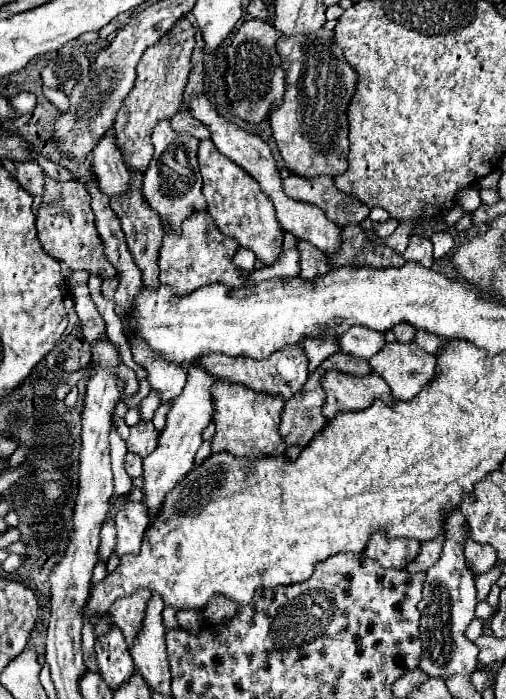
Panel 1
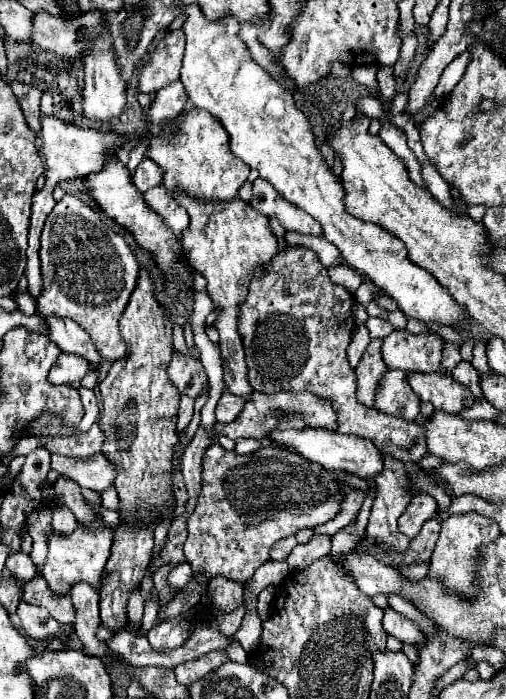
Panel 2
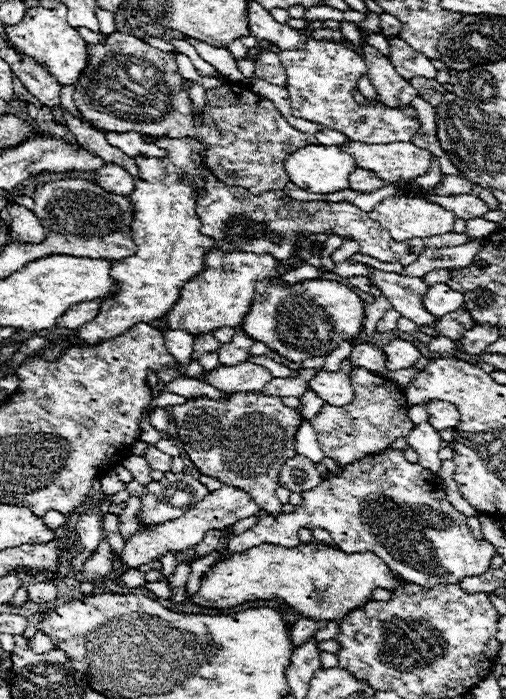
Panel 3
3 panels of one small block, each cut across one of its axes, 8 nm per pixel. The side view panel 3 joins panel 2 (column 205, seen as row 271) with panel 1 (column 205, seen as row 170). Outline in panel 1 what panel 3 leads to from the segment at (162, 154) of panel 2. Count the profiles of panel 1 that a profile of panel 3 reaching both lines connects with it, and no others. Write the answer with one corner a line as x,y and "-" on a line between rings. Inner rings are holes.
212,140
200,142
198,164
204,178
202,192
208,202
208,212
214,218
216,226
226,236
236,238
242,248
252,250
264,266
272,266
282,252
282,240
284,240
284,230
276,220
272,202
264,196
260,186
254,182
252,176
248,176
244,168
240,168
214,148

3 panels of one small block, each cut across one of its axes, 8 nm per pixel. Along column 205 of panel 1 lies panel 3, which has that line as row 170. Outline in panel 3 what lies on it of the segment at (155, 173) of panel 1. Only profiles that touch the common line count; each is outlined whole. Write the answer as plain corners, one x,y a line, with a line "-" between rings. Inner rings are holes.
200,166
198,168
202,178
204,178
204,188
196,192
196,214
202,222
200,232
204,236
210,236
214,240
214,246
222,252
254,252
254,254
272,254
276,260
288,260
294,254
294,246
300,244
310,234
328,234
328,236
340,236
340,238
352,238
360,242
360,252
374,256
382,262
416,262
416,258
426,250
422,238
412,238
408,242
396,242
390,238
386,230
380,230
380,224
368,218
366,212
356,208
354,204
348,202
300,202
290,198
284,190
272,190
264,194
252,194
242,186
226,186
220,182
214,174
210,174
208,168

